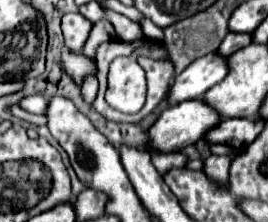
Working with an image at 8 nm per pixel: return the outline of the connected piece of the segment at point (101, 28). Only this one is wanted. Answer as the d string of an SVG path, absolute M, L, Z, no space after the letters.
M106 20L96 22L82 49L83 54L85 56L92 56L92 58L94 58L94 50L98 48L98 44L102 44L102 42L106 42L106 40L114 38L114 36L116 36L116 34L114 34L114 28L112 28L112 24L110 24L110 22L106 22Z

